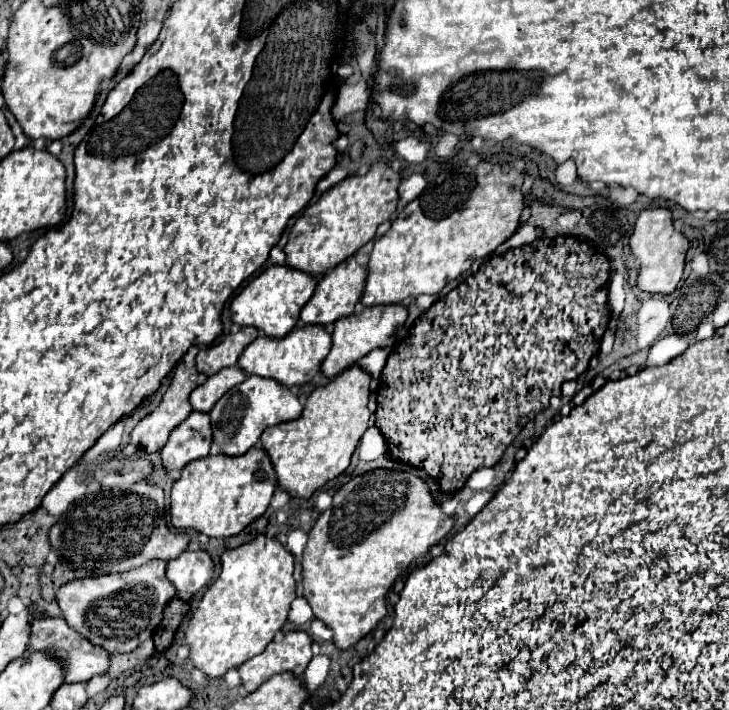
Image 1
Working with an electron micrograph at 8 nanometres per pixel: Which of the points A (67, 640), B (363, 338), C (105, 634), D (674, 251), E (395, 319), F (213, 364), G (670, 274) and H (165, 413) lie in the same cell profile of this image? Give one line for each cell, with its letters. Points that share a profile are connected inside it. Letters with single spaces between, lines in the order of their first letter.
A
B E
C
D G
F
H

